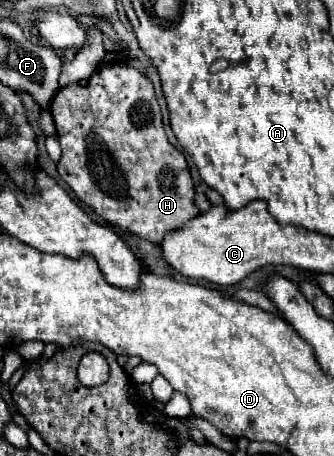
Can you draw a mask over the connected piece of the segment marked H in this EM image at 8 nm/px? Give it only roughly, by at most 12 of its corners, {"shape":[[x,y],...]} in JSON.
{"shape":[[60,88],[60,178],[148,242],[200,214],[154,88]]}

